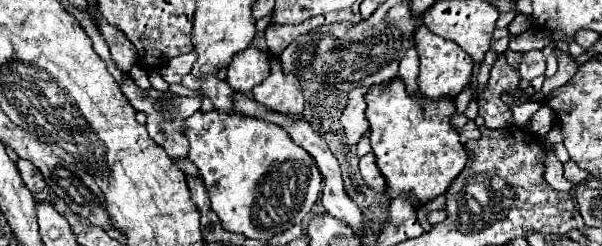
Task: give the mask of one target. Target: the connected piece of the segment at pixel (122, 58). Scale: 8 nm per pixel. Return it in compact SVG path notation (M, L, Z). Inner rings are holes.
M103 17L99 19L99 29L109 45L109 51L111 51L111 57L113 61L117 63L117 67L121 71L129 71L129 67L137 61L137 53L135 53L135 45L131 45L131 41L125 37L125 33L121 33L119 29L111 27Z

